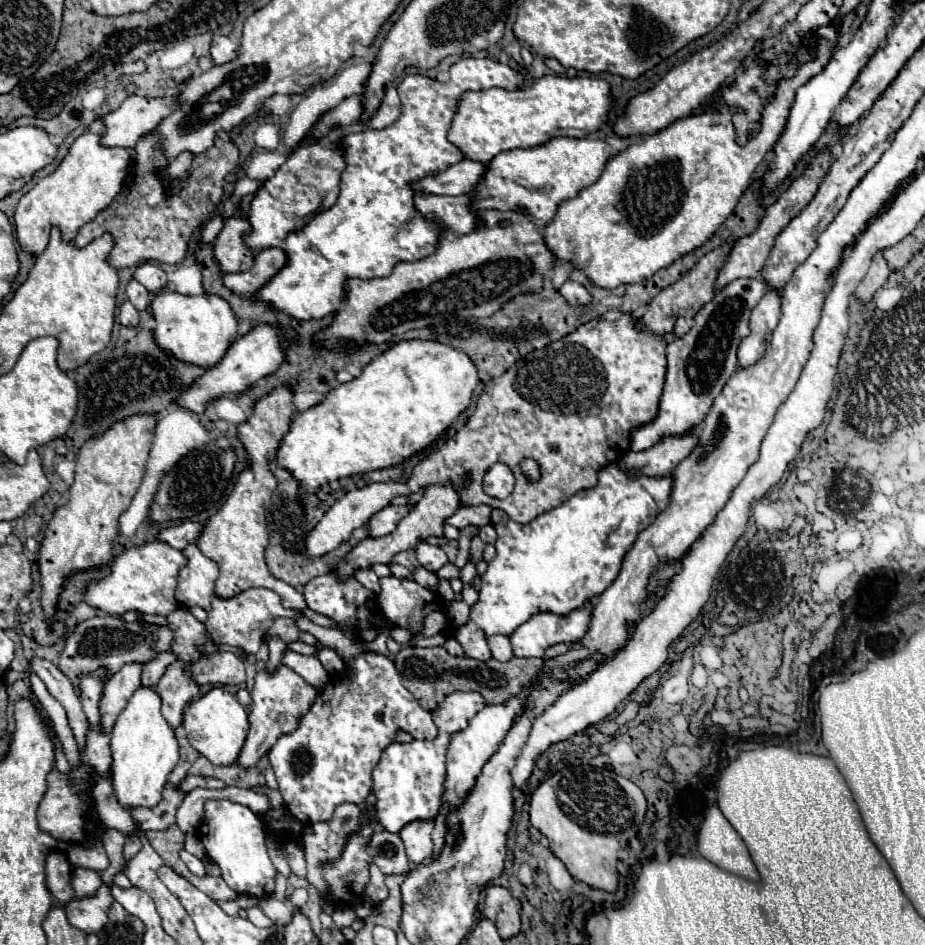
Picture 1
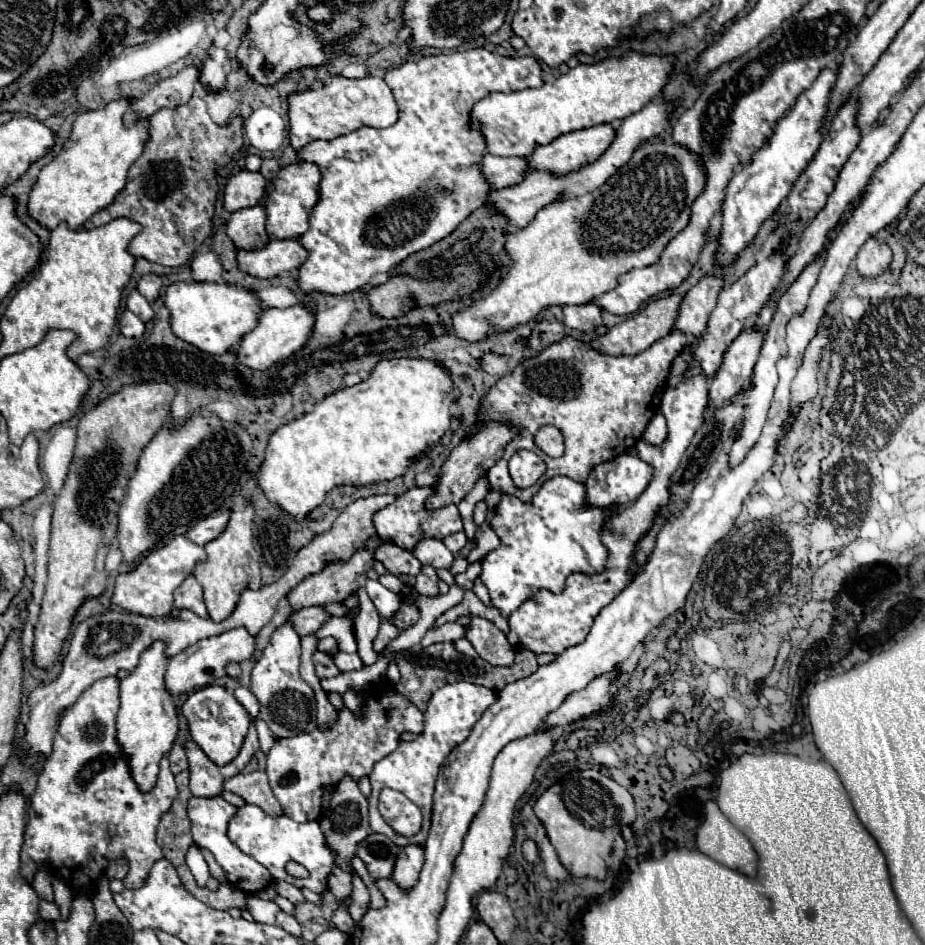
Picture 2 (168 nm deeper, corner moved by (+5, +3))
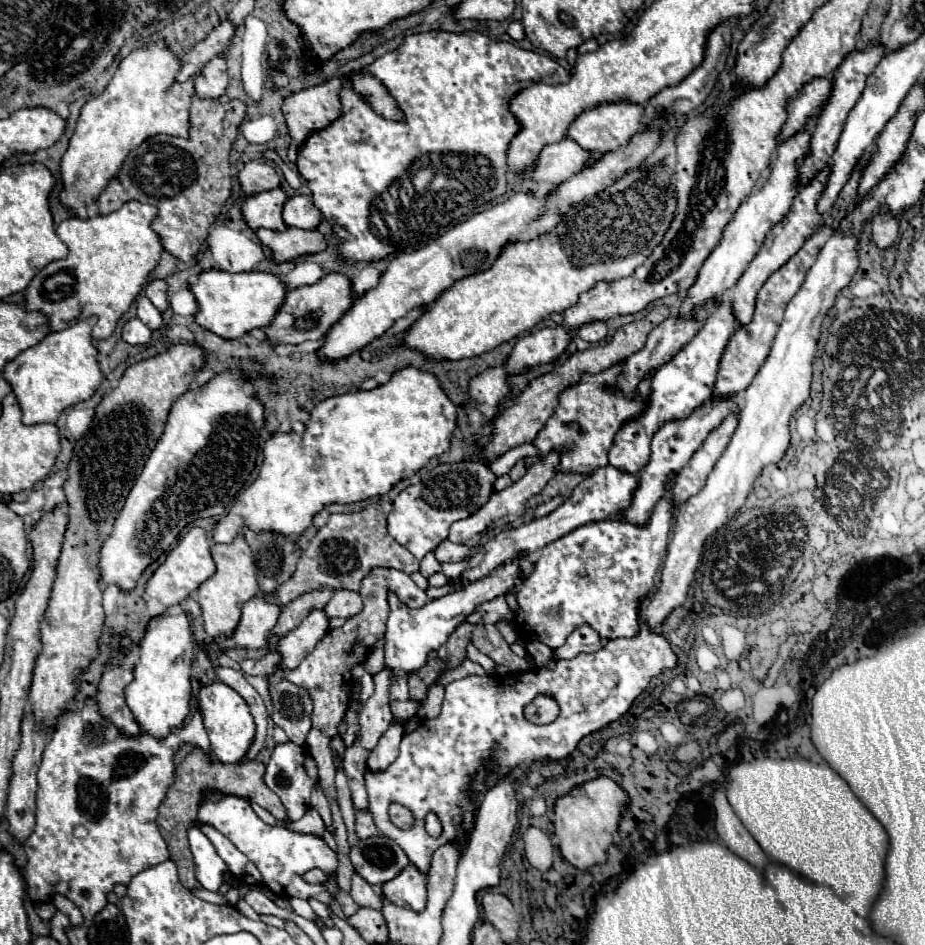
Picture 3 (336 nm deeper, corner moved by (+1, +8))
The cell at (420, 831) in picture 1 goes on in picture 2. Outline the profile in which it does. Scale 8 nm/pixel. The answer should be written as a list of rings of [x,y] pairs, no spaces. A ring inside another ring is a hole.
[[[407,846],[401,850],[395,862],[393,880],[399,886],[401,892],[409,892],[419,878],[419,872],[423,868],[423,848],[421,846]]]

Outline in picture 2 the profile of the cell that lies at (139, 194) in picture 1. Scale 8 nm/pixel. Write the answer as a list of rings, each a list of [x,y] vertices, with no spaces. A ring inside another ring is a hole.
[[[193,96],[187,104],[173,108],[173,110],[159,110],[149,118],[149,142],[143,148],[143,154],[135,160],[135,164],[129,168],[127,184],[125,188],[115,196],[113,204],[93,214],[83,228],[97,228],[103,226],[115,218],[129,218],[143,226],[139,236],[133,238],[129,252],[133,256],[143,256],[151,262],[157,262],[161,266],[177,268],[189,262],[193,252],[205,242],[205,238],[211,236],[211,220],[215,214],[215,202],[217,202],[217,170],[223,168],[227,162],[231,162],[233,154],[243,146],[243,118],[235,116],[225,126],[217,126],[209,114],[205,100]]]

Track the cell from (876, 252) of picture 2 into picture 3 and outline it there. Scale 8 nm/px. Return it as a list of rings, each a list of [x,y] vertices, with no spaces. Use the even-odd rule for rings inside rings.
[[[885,209],[881,211],[881,215],[875,215],[871,219],[871,233],[873,233],[873,241],[879,249],[889,249],[895,241],[897,241],[897,229],[899,223],[893,215],[889,215]]]

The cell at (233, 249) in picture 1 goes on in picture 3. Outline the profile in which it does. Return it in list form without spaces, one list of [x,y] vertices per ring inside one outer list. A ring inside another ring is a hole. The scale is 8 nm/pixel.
[[[271,189],[253,197],[247,197],[247,201],[241,207],[245,223],[257,231],[261,227],[271,229],[271,231],[285,231],[287,225],[281,219],[281,207],[285,203],[287,195],[283,189]]]

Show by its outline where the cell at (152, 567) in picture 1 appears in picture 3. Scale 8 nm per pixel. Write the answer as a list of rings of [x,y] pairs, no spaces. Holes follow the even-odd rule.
[[[193,527],[189,529],[181,539],[179,543],[171,549],[171,553],[167,555],[165,563],[157,567],[157,571],[151,575],[151,579],[147,581],[145,585],[145,593],[143,593],[143,599],[149,601],[149,599],[157,599],[161,601],[165,607],[171,607],[171,605],[179,605],[189,593],[193,593],[199,583],[203,583],[205,579],[209,579],[213,573],[215,573],[215,563],[213,563],[213,557],[209,553],[209,537],[207,537],[207,531],[201,529],[201,527]]]

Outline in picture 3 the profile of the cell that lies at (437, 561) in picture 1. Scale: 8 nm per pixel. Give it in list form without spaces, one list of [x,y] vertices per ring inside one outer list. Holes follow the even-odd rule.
[[[449,539],[441,541],[437,547],[435,547],[435,557],[439,563],[455,563],[455,561],[461,561],[469,555],[471,551],[463,545],[453,545]]]

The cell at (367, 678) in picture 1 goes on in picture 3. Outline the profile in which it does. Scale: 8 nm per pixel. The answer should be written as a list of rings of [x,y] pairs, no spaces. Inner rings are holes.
[[[287,741],[287,743],[281,743],[273,749],[273,755],[271,755],[271,761],[267,765],[267,771],[265,771],[265,783],[279,795],[279,799],[283,801],[285,809],[287,809],[287,819],[289,821],[299,821],[305,811],[311,807],[311,791],[313,787],[317,785],[319,781],[319,775],[317,775],[317,761],[315,757],[309,753],[307,747],[303,745],[295,745],[293,741]]]

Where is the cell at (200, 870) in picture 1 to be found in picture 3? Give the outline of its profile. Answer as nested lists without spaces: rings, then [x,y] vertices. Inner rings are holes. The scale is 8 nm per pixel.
[[[197,827],[189,831],[189,845],[195,859],[195,877],[205,889],[217,891],[223,883],[223,873],[227,871],[227,865],[217,855],[211,841]]]

